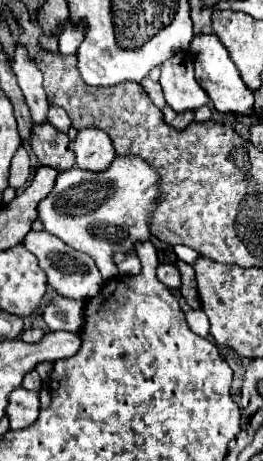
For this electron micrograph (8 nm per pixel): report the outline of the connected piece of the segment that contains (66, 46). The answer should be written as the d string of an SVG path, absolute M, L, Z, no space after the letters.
M67 22L57 38L59 38L61 50L69 50L69 54L75 54L77 44L81 44L81 38L83 38L83 28L81 26L73 26L71 22Z

